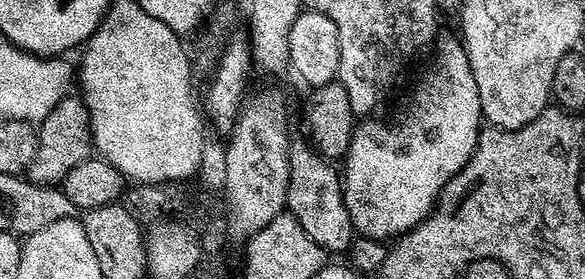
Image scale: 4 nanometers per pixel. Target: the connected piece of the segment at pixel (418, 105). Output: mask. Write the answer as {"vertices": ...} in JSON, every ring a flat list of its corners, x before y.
{"vertices":[[441,33,435,39,436,55,432,58,432,63,428,66,428,71,420,78,420,83,412,90,412,103,401,112,400,118,396,118,393,122,368,122,372,120,364,120,364,122,355,127,352,131,352,139,348,144,348,153,342,159,342,193,344,203,346,204,346,212,350,212,350,220,352,221,352,229,357,235,366,238,378,238,381,240,395,240,402,234,408,233,419,224,423,218,428,217,432,213,432,208,436,204,436,199,440,197,442,188,447,182,460,171,461,168,470,160,470,156,476,147,476,141,482,129,482,115,480,113,480,101,478,100,478,84,474,80,474,72,470,68,470,60,468,53,464,47,463,41,455,33]]}

